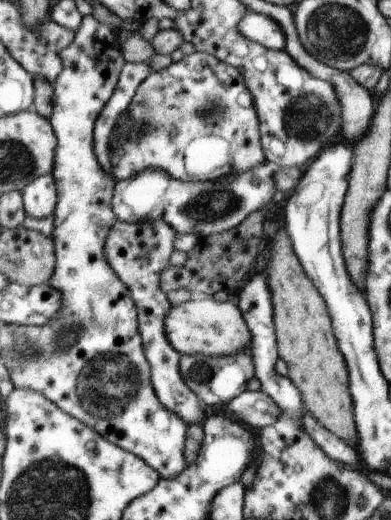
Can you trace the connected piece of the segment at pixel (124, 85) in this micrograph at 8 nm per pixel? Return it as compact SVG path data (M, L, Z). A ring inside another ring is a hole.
M154 56L154 58L150 58L150 64L124 64L114 94L104 104L102 112L98 114L98 118L94 122L92 152L96 154L96 160L98 160L100 168L114 182L118 182L118 178L114 176L114 168L112 168L112 162L110 162L110 136L116 128L116 120L122 112L126 112L130 108L130 102L132 102L140 82L144 78L148 78L148 74L160 72L162 68L166 68L170 64L172 64L170 56Z

